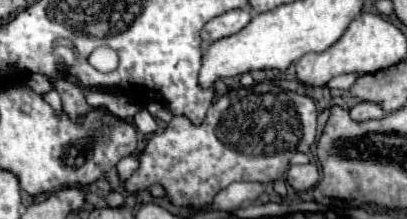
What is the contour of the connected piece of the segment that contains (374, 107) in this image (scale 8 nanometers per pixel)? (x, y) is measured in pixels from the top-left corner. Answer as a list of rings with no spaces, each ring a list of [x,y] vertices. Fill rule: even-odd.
[[[360,102],[356,104],[352,110],[350,110],[350,116],[356,120],[356,122],[366,122],[366,120],[378,120],[384,116],[382,108],[378,104],[372,104],[372,102]]]

